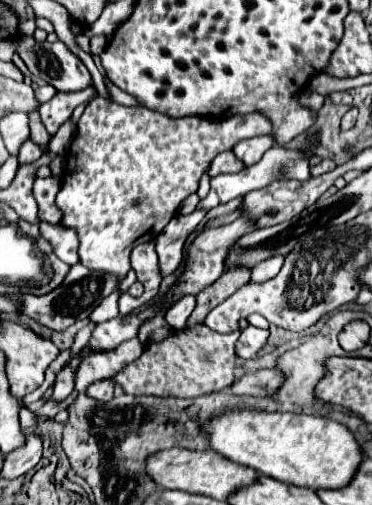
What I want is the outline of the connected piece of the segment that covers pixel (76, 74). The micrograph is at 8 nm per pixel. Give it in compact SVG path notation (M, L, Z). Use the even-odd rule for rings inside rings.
M27 37L17 47L27 69L53 85L57 91L81 91L91 85L91 75L83 61L61 41L35 43Z

